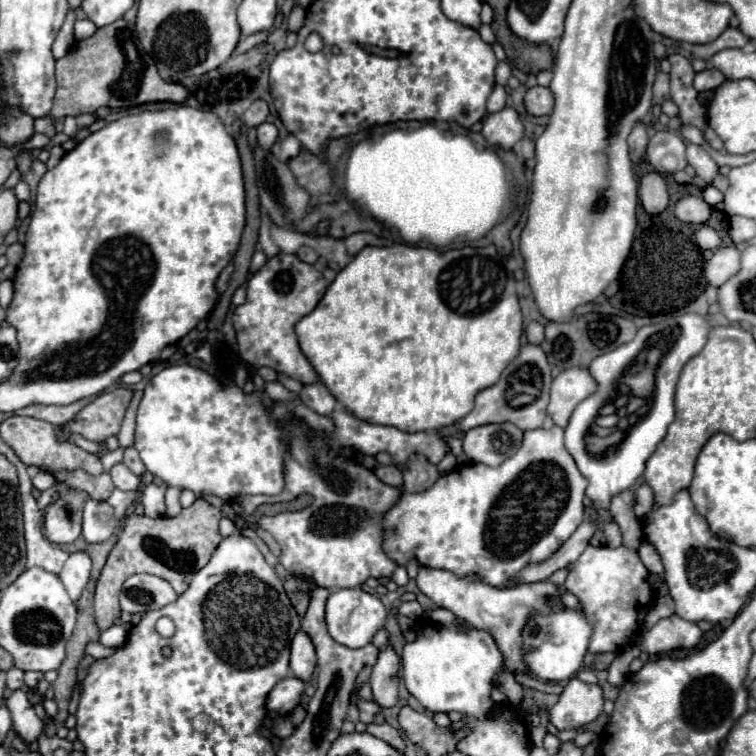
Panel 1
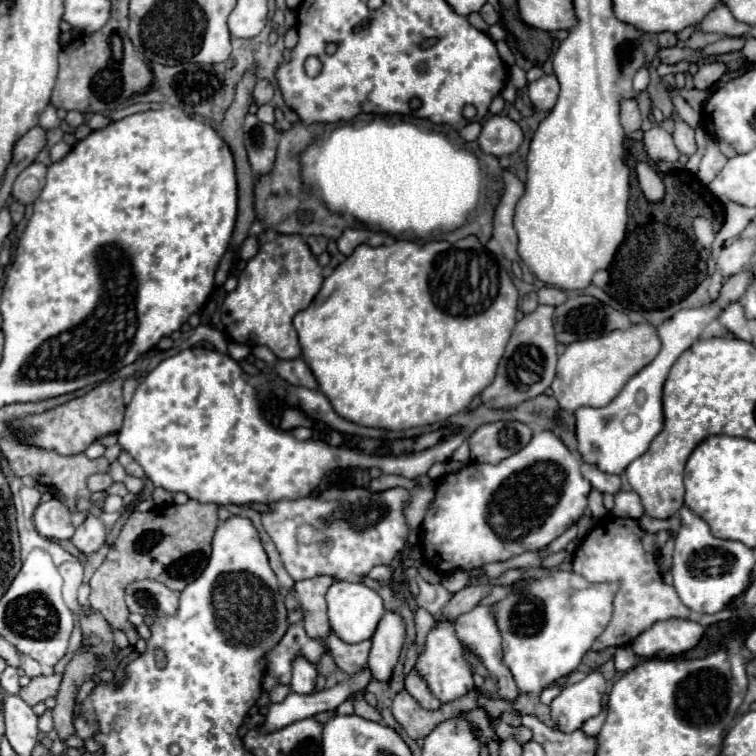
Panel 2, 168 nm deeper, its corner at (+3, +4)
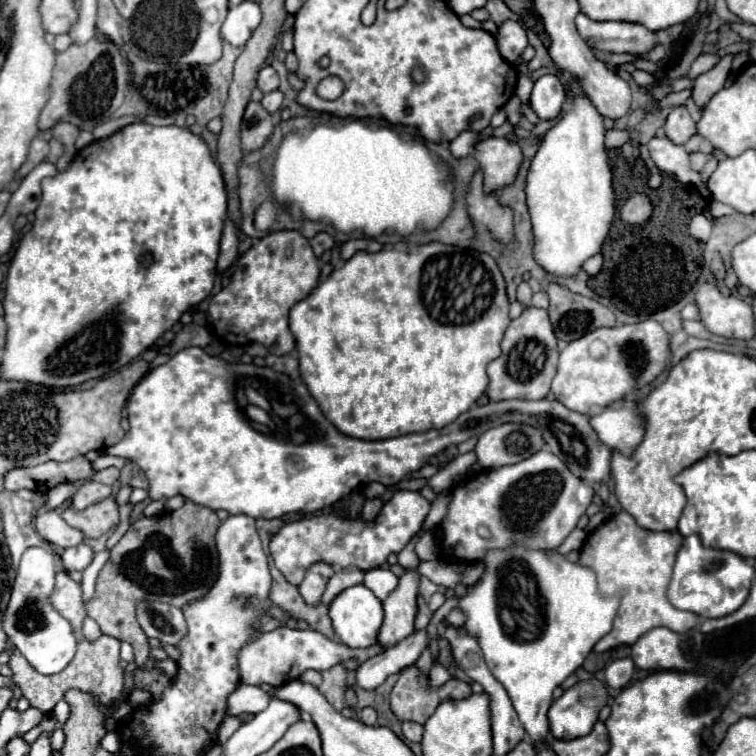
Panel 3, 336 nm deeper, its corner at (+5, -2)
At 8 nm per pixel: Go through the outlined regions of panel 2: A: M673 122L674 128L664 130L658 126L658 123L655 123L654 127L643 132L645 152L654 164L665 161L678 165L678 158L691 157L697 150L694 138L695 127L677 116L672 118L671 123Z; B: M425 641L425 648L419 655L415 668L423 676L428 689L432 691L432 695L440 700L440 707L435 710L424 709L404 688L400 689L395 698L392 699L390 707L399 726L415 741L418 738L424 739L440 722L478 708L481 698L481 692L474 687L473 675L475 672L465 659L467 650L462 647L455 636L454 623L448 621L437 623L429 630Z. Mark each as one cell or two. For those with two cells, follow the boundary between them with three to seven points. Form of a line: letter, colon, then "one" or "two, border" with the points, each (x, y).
A: two, border (670, 129), (673, 143), (682, 157)
B: two, border (474, 687), (453, 700), (446, 700), (441, 703)

